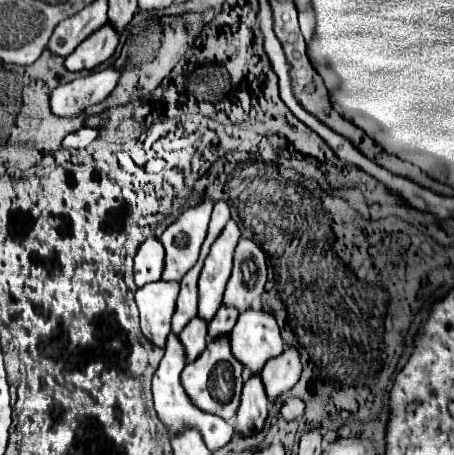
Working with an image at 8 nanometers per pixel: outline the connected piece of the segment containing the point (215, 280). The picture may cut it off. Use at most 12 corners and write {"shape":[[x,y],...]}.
{"shape":[[231,219],[199,277],[199,317],[221,307],[239,227]]}

